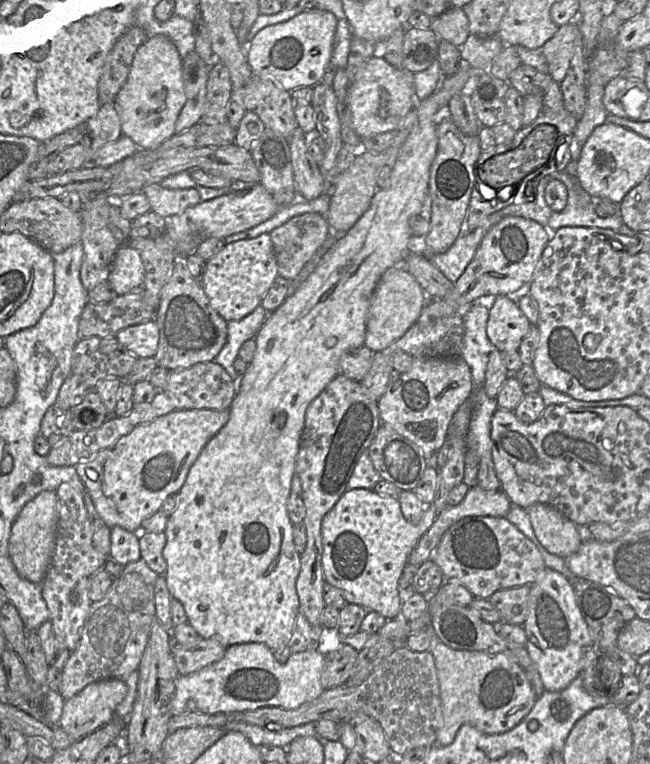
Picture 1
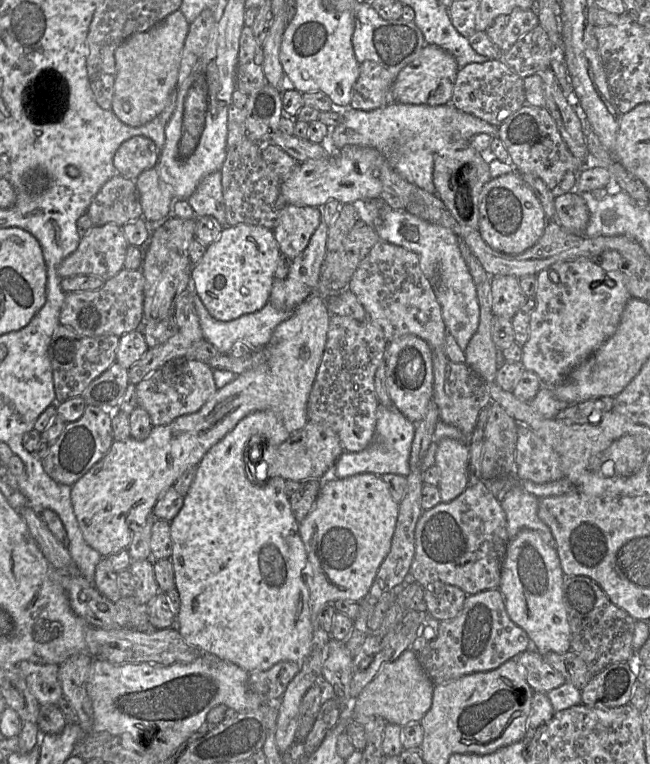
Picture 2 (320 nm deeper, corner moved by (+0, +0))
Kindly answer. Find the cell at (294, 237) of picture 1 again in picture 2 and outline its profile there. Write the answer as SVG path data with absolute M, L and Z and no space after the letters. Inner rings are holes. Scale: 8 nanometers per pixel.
M285 205L273 229L280 252L294 260L305 250L320 223L320 208Z

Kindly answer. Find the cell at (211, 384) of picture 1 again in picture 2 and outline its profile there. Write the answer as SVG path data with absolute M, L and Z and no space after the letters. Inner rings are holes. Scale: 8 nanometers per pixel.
M189 359L168 361L135 388L138 406L148 412L153 426L166 425L179 416L197 412L218 390L213 369L205 362Z

